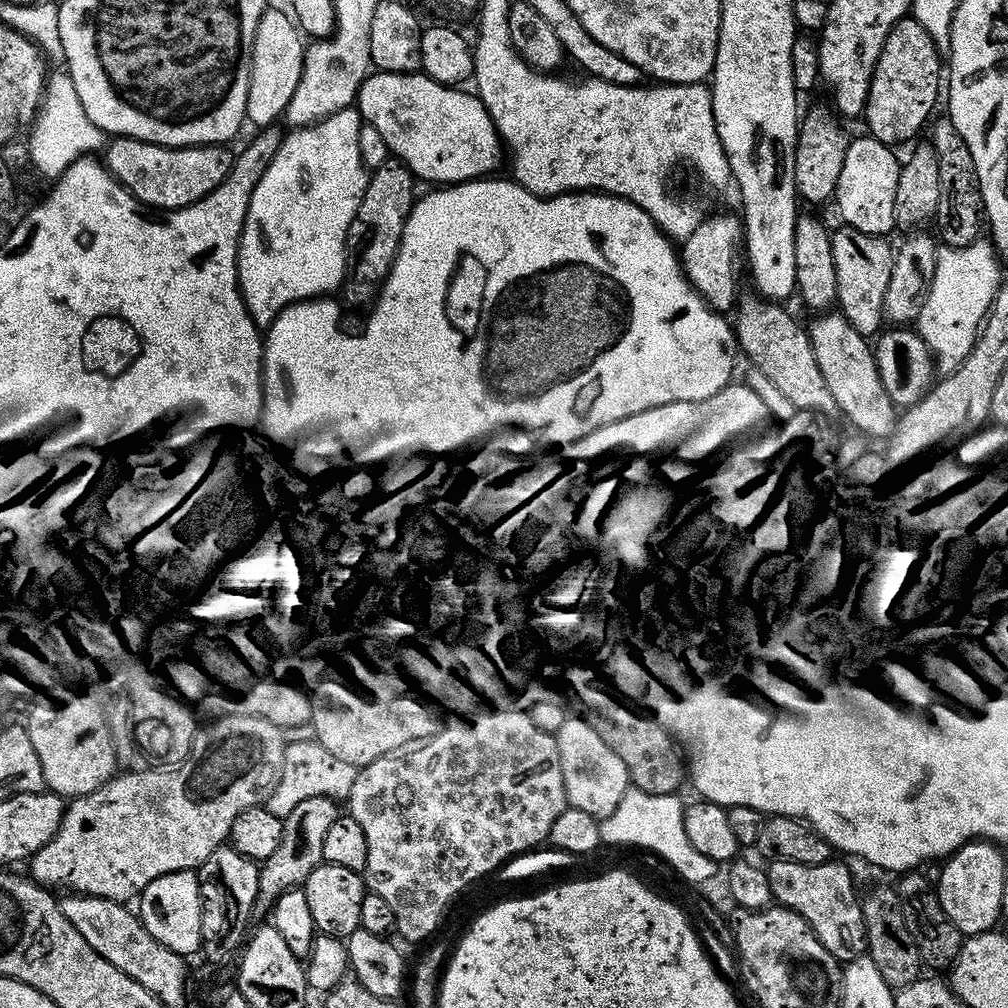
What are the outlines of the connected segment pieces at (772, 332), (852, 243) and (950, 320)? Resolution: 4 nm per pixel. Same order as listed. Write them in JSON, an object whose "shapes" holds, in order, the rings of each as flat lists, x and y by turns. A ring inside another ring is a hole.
{"shapes":[[[759,294,751,295,745,295,739,301,734,319,736,342,739,351,748,355,747,363,766,374,766,378,770,378,770,382,774,382,774,386,778,386,778,390,782,390,796,408,831,413,836,403,826,386,826,378,822,378,818,358,814,358,814,346,808,337,807,327,803,323,800,325,784,309,783,303,773,302]],[[840,226,840,229,832,232,834,266,838,274,836,304,850,326,869,338,881,331,880,320,885,319,884,299,887,287,890,286,890,270,894,263,894,248,888,242,887,239,847,226]],[[984,238,975,240,970,246,962,246,961,248,944,246,937,251,934,282,930,286,930,294,926,294,926,306,922,306,920,317,914,321,914,328,932,351,935,367,939,371,941,368,941,373,953,372,976,345,984,319,992,309,996,292,1002,283,999,262,1001,263,995,247]]]}

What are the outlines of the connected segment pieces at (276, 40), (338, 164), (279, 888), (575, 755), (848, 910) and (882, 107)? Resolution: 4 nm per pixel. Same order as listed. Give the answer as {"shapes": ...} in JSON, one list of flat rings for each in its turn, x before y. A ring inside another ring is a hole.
{"shapes":[[[276,6,269,7,258,22,252,47,252,77,250,90,246,98,246,120,249,125,256,124,257,129,267,128,277,123,288,109,294,90,304,70,306,40,295,19,287,11,279,12]],[[353,106,336,111,316,124,289,131,290,134,281,139,266,174,258,178,258,186,254,186,254,194,248,203,244,229,240,232,240,247,236,249,240,293,257,325,271,324,281,310,297,300,324,298,343,285,350,260,348,231,354,222,354,214,358,214,369,177,358,148,362,125,363,116]],[[319,796,300,802,289,816,283,817,282,842,278,850,274,850,274,854,270,854,270,858,266,858,260,864,257,909,268,907,271,909,291,888,300,888,304,880,310,878,310,872,322,863,324,860,322,842,325,841,330,826,334,826,334,822,342,814,341,809,336,808,339,808,337,801,331,796]],[[569,716,559,732,555,733,555,738,562,758,569,805,599,820,609,817,632,786,626,762,614,753,606,740,583,717]],[[833,858,821,864,807,864,806,862,778,862,771,861,766,871,770,878,770,890,773,901,781,908,794,910,808,923,810,930,834,954,834,958,841,962,857,960,859,956,865,955,868,951,868,931,864,921,864,906,861,897,856,897,856,884,852,881,852,872,844,864,839,864,839,859]],[[899,20,882,46,882,54,872,75,868,101,864,103,862,113,862,120,868,123,867,131,874,139,889,146,904,144,912,139,915,141,924,123,925,128,929,123,928,115,936,104,939,92,941,95,942,53,917,20]]]}

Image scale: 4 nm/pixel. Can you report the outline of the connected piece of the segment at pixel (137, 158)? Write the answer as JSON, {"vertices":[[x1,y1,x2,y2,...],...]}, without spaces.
{"vertices":[[129,136,107,141,102,163,111,176,127,188,141,204,152,210,185,208,209,196,228,177,233,153,219,144,199,144,189,148,167,148,154,142,142,142]]}

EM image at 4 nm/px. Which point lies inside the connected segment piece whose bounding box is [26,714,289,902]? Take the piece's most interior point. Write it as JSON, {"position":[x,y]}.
{"position":[113,842]}

